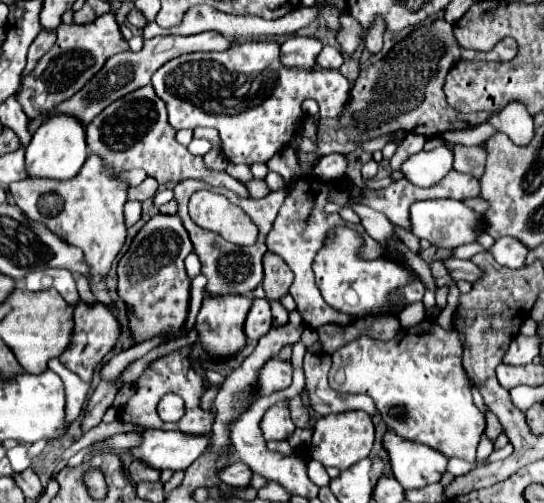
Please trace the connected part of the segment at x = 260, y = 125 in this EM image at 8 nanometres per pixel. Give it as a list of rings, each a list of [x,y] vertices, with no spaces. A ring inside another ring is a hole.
[[[245,41],[231,45],[231,49],[223,53],[189,53],[175,57],[165,63],[153,75],[153,89],[157,97],[161,97],[167,105],[169,125],[173,129],[187,127],[215,127],[221,137],[221,147],[229,163],[267,163],[269,157],[285,149],[297,127],[301,125],[303,99],[315,99],[320,108],[320,118],[339,119],[343,105],[349,99],[351,83],[339,71],[323,71],[323,69],[301,69],[301,67],[285,67],[279,59],[279,43],[277,41]]]

